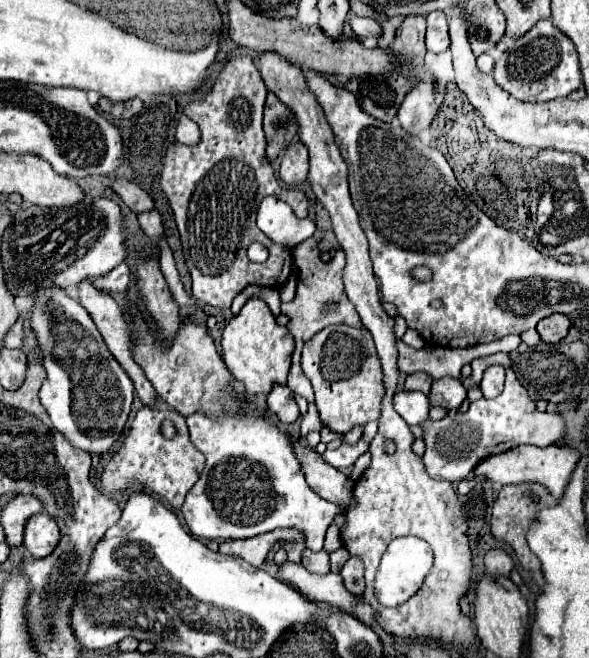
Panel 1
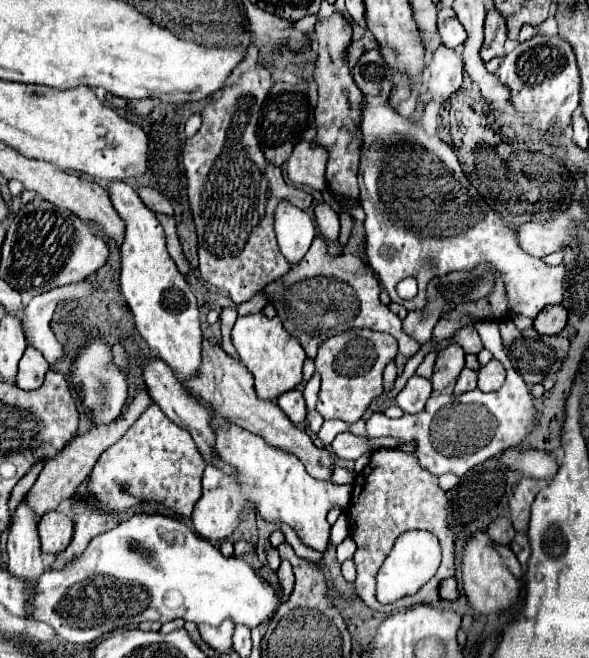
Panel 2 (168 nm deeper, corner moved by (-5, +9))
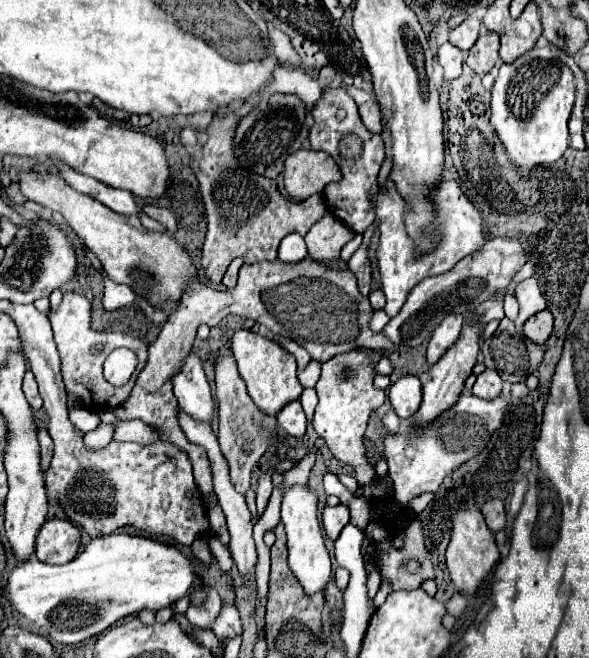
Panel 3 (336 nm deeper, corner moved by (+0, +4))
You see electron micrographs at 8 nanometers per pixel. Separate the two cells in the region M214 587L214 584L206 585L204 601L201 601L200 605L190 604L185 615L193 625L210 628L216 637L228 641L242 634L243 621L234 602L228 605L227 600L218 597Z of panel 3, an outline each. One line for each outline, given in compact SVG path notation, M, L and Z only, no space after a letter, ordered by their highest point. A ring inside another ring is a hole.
M214 584L206 585L207 594L204 601L201 601L200 605L190 604L185 613L190 623L197 625L197 627L210 628L212 621L220 613L224 599L218 597L214 587L216 587Z
M224 600L220 613L212 621L210 629L216 637L219 639L225 638L227 641L242 634L243 621L241 621L234 602L230 602L230 605L228 605L228 601Z

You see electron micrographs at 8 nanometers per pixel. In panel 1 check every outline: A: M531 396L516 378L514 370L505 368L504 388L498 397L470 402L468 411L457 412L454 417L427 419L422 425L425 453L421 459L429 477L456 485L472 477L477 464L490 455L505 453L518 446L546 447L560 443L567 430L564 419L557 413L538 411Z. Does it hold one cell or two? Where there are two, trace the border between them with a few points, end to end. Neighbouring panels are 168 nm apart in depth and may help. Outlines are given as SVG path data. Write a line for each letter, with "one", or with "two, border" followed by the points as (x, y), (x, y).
A: one

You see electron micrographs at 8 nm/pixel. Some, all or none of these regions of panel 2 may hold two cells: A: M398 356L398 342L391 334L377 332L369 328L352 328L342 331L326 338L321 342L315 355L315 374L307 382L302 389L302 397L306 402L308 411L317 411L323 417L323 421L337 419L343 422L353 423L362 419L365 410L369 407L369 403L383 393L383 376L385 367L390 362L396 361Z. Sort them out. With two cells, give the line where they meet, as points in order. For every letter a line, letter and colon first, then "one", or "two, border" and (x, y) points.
A: two, border (316, 372), (319, 378), (316, 410)

